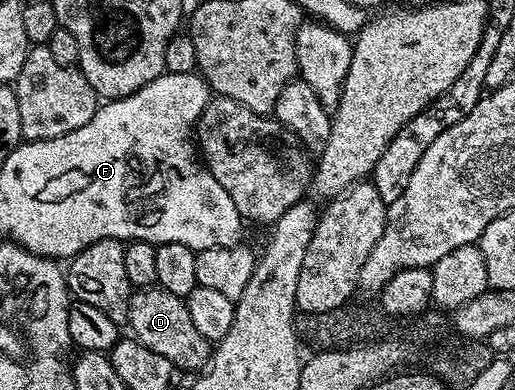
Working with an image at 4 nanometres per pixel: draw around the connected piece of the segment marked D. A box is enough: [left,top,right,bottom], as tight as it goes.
[128,285,213,372]

